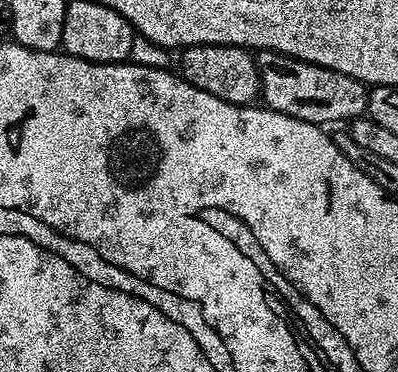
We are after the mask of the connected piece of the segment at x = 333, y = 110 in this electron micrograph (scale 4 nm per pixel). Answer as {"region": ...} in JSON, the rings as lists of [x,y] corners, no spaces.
{"region":[[[262,51],[256,55],[260,74],[260,94],[263,106],[295,119],[317,125],[340,123],[361,118],[368,109],[369,88],[346,73],[331,71],[277,51]]]}

